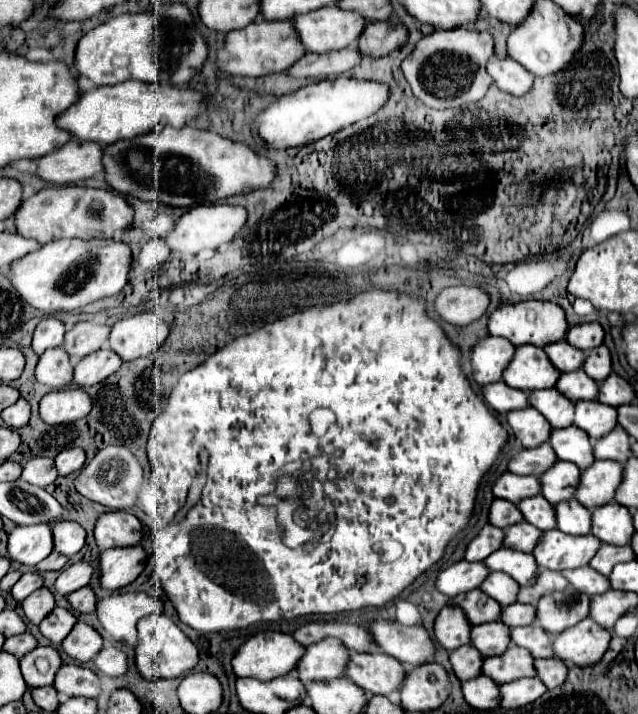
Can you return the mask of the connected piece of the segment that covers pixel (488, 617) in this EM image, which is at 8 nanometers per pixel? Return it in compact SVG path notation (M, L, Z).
M473 590L473 592L459 594L457 598L449 600L449 604L463 606L471 624L495 622L501 616L501 604L497 604L493 598L489 598L483 590Z

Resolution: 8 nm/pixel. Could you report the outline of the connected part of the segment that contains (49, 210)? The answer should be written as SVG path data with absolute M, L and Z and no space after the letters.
M63 186L63 188L45 188L35 196L23 200L21 210L15 212L17 232L25 238L33 238L39 244L61 238L103 238L109 240L117 230L127 230L133 224L135 212L127 200L105 188L87 188L87 186Z

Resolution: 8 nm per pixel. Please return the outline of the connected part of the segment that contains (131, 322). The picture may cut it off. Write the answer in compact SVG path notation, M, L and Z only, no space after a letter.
M155 312L135 314L111 328L111 350L125 362L153 354L169 336L169 324Z

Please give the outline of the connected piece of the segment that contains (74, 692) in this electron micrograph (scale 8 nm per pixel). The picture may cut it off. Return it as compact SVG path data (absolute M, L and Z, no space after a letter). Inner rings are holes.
M63 664L55 676L55 690L65 696L83 696L83 698L99 698L101 682L99 676L75 664Z

